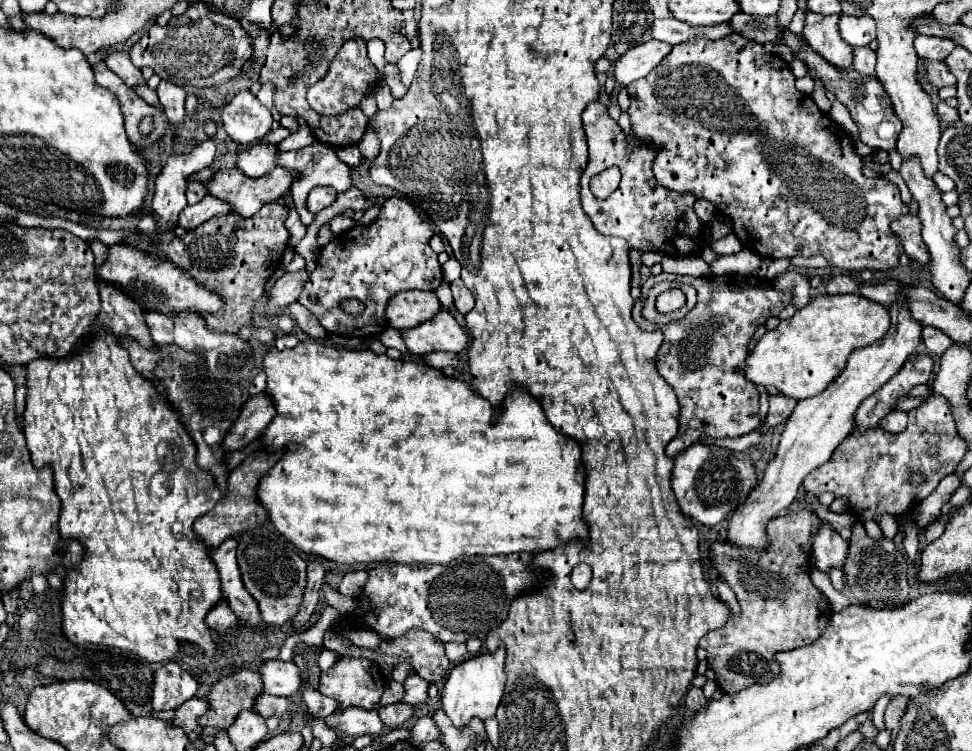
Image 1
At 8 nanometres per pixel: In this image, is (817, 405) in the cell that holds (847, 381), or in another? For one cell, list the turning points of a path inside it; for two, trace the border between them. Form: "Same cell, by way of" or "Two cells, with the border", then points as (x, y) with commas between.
Same cell, by way of (835, 399)

